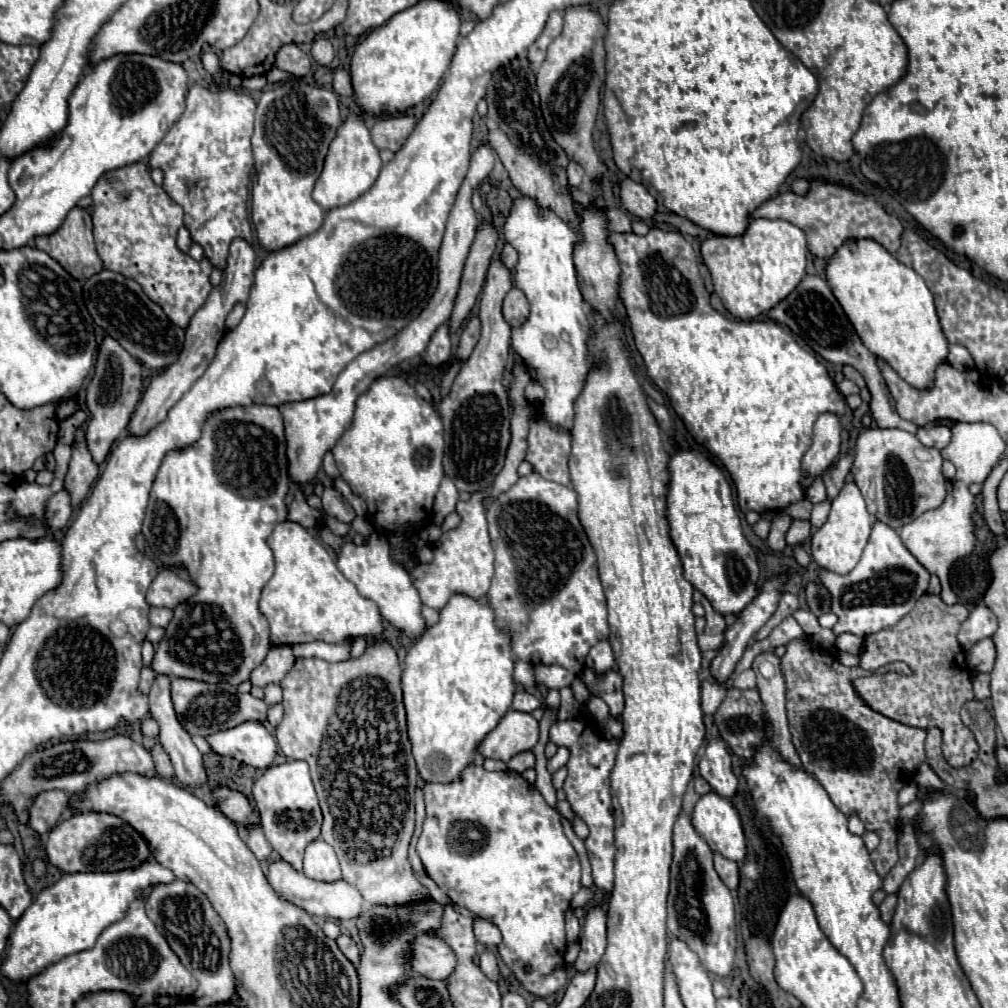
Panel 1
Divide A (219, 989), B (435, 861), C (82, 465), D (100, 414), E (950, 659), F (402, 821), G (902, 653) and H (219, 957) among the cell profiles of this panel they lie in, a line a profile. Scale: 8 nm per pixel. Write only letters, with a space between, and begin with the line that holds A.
A H
B
C
D
E G
F

